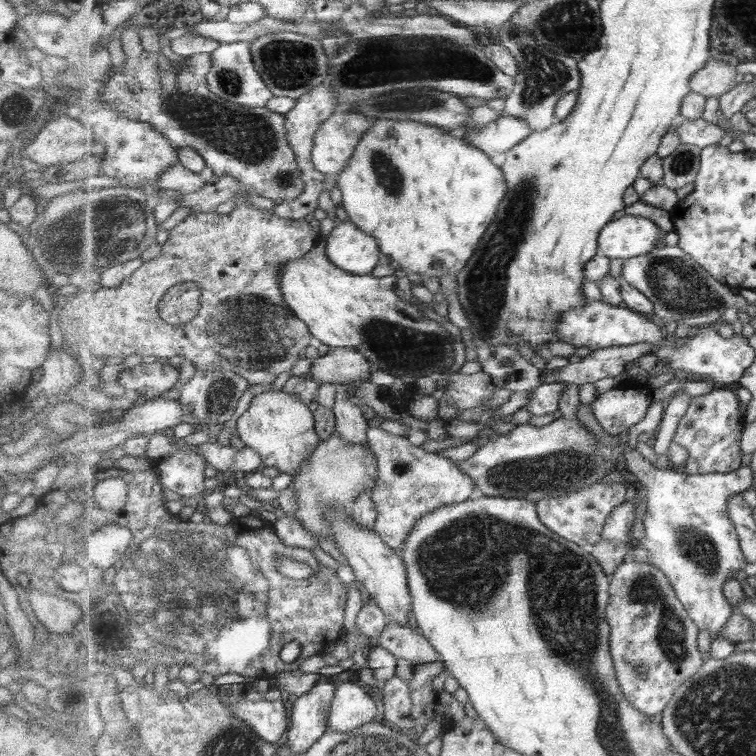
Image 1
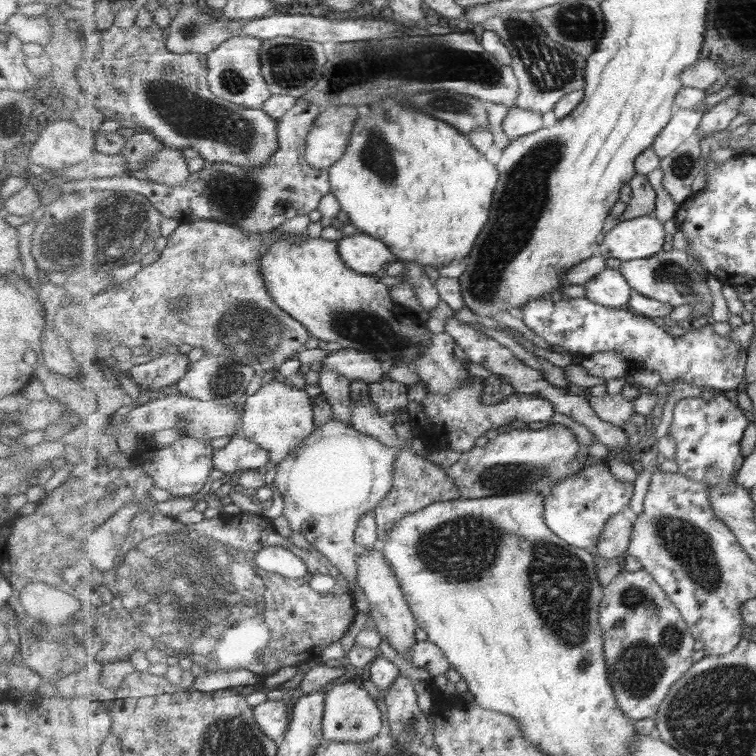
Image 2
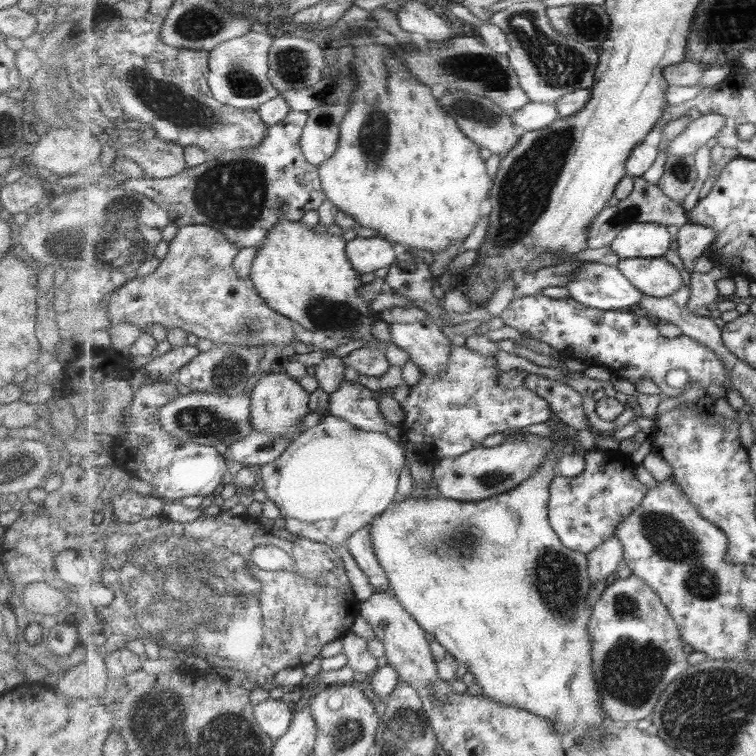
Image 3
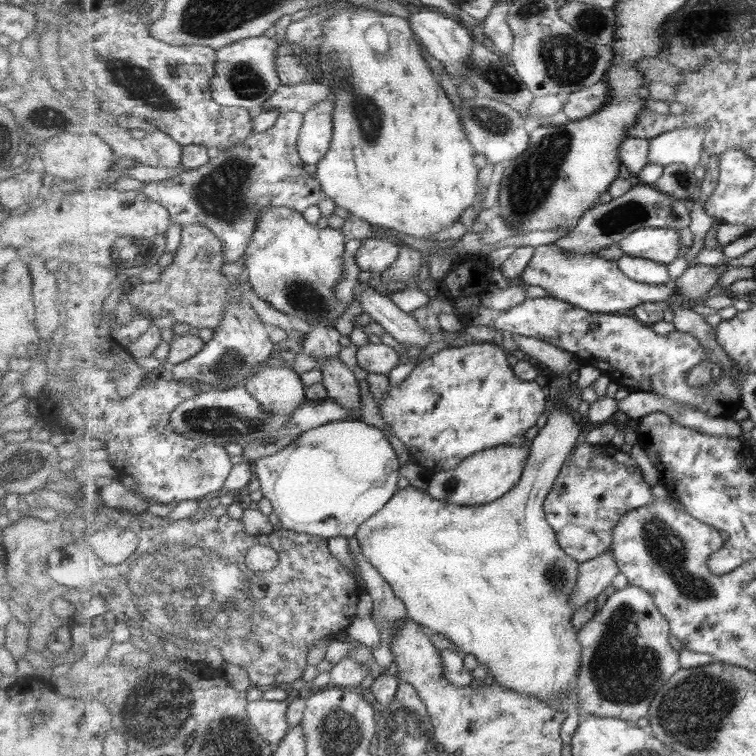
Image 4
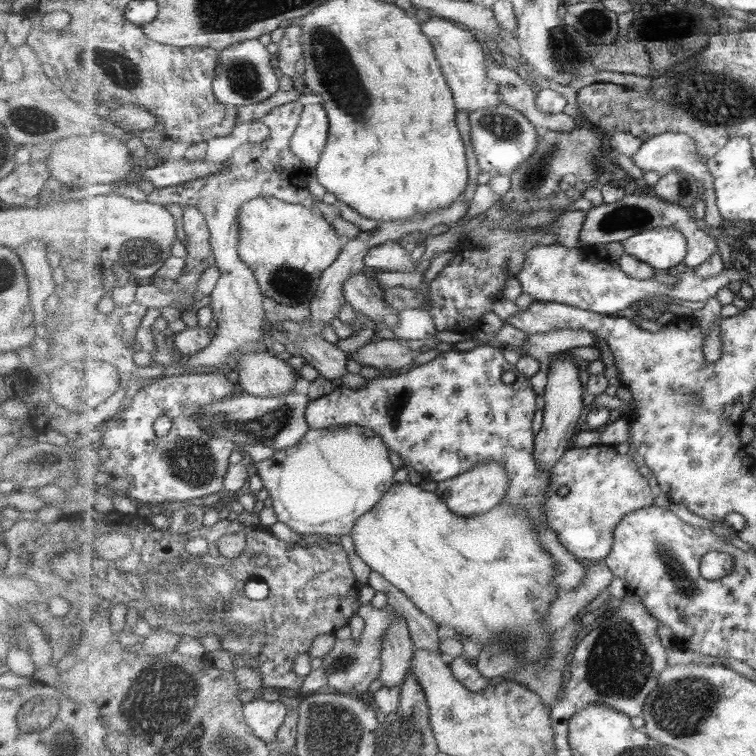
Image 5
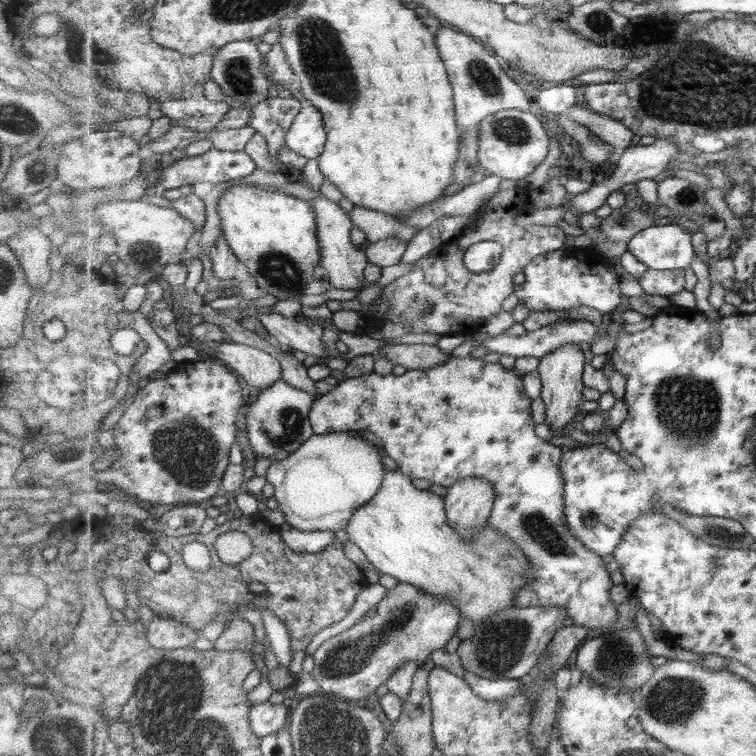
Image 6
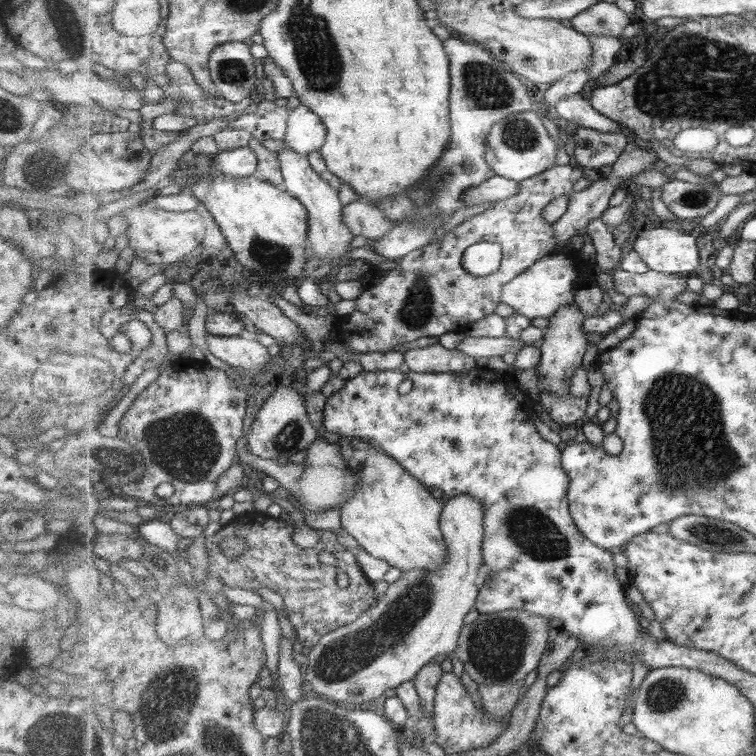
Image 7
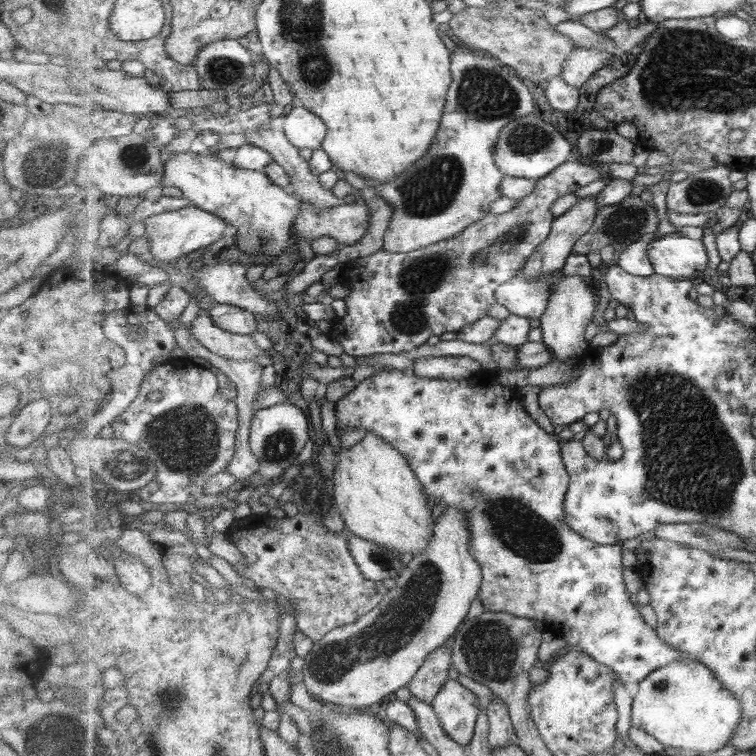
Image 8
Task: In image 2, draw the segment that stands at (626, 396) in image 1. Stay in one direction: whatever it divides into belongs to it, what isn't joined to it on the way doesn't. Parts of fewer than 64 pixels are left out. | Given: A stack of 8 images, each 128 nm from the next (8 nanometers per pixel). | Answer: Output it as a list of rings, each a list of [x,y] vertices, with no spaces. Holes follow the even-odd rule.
[[[605,392],[603,395],[589,396],[588,399],[599,418],[616,427],[628,424],[629,420],[638,413],[634,399],[629,400],[620,393]]]

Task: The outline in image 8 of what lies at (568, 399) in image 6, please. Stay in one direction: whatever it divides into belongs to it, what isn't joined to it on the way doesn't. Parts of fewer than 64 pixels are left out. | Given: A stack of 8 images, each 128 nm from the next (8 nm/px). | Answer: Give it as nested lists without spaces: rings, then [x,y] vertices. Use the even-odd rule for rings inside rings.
[[[565,275],[551,291],[551,299],[546,313],[539,319],[543,331],[543,342],[554,354],[554,358],[567,362],[571,357],[584,354],[590,347],[586,339],[587,324],[591,324],[595,314],[595,296],[593,290],[585,284],[587,278]]]

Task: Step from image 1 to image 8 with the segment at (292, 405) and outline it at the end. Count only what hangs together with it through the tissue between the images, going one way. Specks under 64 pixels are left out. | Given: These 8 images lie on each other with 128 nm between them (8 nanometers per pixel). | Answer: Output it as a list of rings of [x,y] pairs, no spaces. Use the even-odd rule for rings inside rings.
[[[202,305],[207,313],[198,313],[190,325],[193,334],[211,352],[235,361],[267,361],[267,352],[261,350],[250,335],[233,334],[216,325],[209,310]]]

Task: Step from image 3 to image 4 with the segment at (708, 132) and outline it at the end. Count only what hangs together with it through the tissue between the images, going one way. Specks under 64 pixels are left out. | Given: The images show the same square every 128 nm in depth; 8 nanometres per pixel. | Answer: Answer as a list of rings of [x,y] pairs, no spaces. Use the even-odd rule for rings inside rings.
[[[697,127],[692,129],[675,129],[661,136],[650,139],[649,144],[649,164],[661,164],[664,168],[673,164],[685,165],[694,170],[701,160],[704,140],[706,137],[706,128]]]

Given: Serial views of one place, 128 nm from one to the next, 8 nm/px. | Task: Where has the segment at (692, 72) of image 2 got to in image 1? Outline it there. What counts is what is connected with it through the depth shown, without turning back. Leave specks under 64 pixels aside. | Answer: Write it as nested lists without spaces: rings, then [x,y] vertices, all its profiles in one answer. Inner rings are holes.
[[[709,59],[707,65],[692,78],[692,92],[697,92],[711,98],[711,96],[720,99],[726,92],[733,90],[737,82],[736,62]]]

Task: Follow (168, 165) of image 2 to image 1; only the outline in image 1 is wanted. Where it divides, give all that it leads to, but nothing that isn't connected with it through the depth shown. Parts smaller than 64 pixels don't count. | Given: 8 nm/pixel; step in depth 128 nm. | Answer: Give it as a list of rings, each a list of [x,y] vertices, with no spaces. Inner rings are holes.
[[[179,162],[177,165],[169,167],[169,170],[165,170],[152,189],[193,193],[194,191],[201,190],[203,186],[205,186],[203,175],[191,172],[191,170],[185,168],[185,166]]]

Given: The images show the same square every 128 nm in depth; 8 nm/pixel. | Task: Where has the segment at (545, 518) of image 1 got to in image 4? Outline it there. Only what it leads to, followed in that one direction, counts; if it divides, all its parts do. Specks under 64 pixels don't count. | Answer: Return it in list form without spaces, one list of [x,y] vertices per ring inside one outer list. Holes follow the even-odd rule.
[[[581,443],[565,463],[544,507],[563,550],[580,563],[612,550],[615,527],[625,513],[654,499],[635,458],[612,443]]]

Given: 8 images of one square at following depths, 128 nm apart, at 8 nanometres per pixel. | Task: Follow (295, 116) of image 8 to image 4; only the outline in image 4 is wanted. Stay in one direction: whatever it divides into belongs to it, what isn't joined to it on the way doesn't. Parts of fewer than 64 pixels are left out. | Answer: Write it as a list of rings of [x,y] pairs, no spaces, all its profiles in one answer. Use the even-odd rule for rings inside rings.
[[[325,100],[304,114],[304,125],[298,138],[297,148],[305,163],[320,164],[328,154],[333,140],[335,109],[335,100]]]

